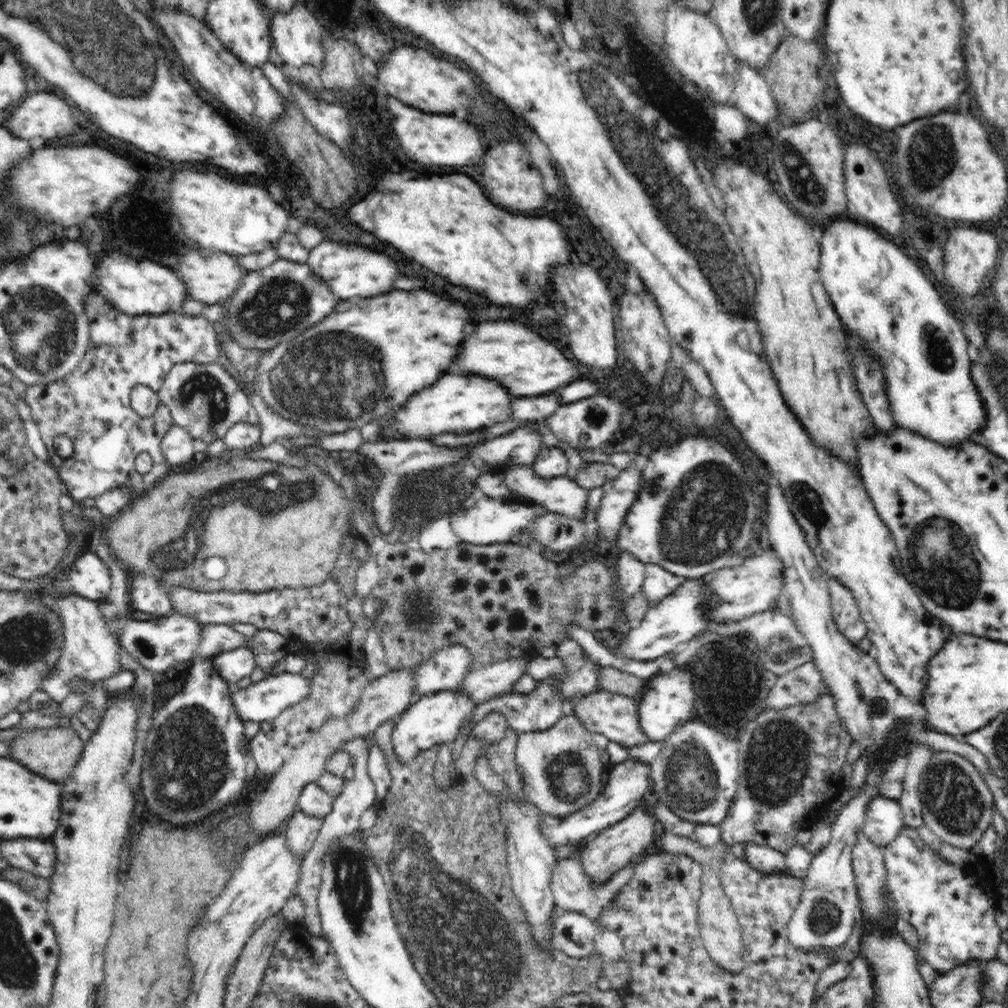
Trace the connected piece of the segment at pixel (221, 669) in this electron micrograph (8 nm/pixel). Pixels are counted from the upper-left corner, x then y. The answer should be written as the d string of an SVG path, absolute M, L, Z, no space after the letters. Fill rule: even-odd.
M248 646L221 652L215 655L211 661L217 674L232 686L242 678L250 676L256 668L254 653Z

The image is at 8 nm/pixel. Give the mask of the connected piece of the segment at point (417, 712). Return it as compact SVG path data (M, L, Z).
M459 689L440 690L436 694L416 697L412 704L401 714L395 722L392 734L394 752L403 764L410 764L418 752L441 744L453 742L462 727L470 721L476 706L469 694L459 692Z

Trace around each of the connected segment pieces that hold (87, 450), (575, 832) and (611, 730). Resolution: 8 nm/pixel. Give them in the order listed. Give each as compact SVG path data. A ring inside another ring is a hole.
M94 290L85 300L85 313L89 320L90 344L86 349L83 361L64 378L48 384L33 384L26 386L25 401L29 406L44 408L48 404L48 414L36 414L33 418L38 428L44 426L41 438L48 449L48 463L58 474L64 485L65 492L72 497L76 505L84 499L97 500L108 490L122 486L131 488L135 499L148 494L154 486L170 476L172 467L164 454L162 454L163 436L173 425L171 412L160 408L154 414L143 417L131 406L130 393L136 385L144 385L158 392L166 375L174 364L180 362L195 362L196 364L210 364L220 356L220 344L214 333L214 326L202 315L194 316L176 313L162 313L161 315L136 315L124 314L116 310L99 292ZM66 435L74 442L74 455L68 459L53 457L54 438ZM147 452L152 457L153 466L147 474L136 471L135 460L139 454Z
M627 758L624 762L614 765L609 770L609 779L604 791L595 797L594 802L580 812L569 813L564 817L547 816L543 820L542 830L547 843L551 847L567 846L568 844L580 844L582 840L590 840L601 830L624 820L626 816L636 810L636 804L642 800L650 786L649 763Z
M596 689L594 692L579 697L574 703L574 716L577 716L581 723L590 733L601 734L609 741L617 742L622 746L637 747L643 745L648 737L644 735L638 722L639 696L628 697L613 693L604 689Z

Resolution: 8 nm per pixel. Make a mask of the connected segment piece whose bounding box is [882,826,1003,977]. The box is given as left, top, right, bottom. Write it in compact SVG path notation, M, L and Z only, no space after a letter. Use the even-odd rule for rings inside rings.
M904 826L898 836L883 849L883 863L886 869L886 886L893 898L897 913L904 923L912 925L918 933L917 956L925 960L938 977L967 965L970 961L984 961L997 958L998 947L1003 942L1002 930L997 924L997 904L986 895L986 888L996 887L997 882L982 880L982 874L969 874L946 861L938 852L934 852L917 834L917 829Z

